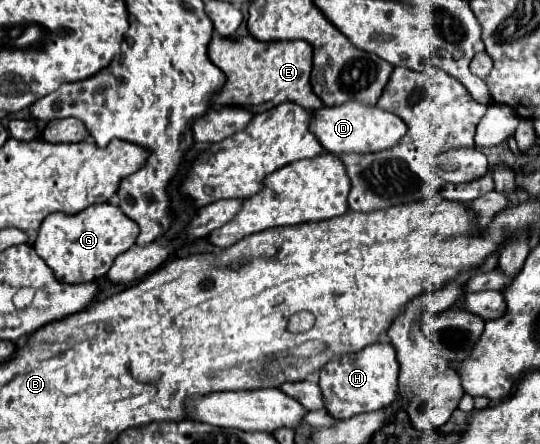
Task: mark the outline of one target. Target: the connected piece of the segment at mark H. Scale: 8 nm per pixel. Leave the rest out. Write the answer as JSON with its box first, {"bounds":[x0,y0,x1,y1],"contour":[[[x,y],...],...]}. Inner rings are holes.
{"bounds":[319,343,399,419],"contour":[[[373,343],[355,355],[331,359],[331,363],[319,371],[319,387],[327,413],[335,419],[349,419],[359,413],[387,407],[397,397],[397,375],[399,363],[395,359],[395,349],[389,343]]]}

